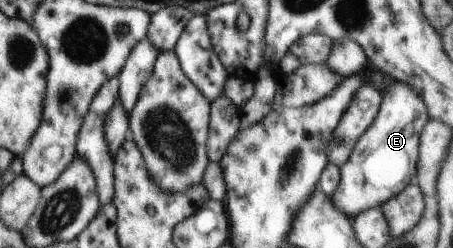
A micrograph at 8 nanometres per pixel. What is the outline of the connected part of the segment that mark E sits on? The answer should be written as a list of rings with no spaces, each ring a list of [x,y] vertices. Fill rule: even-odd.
[[[394,82],[384,92],[381,107],[374,122],[358,139],[348,160],[339,168],[341,179],[337,189],[330,196],[332,204],[352,220],[361,212],[373,209],[374,207],[382,207],[385,202],[400,194],[412,182],[416,182],[419,136],[429,117],[426,105],[423,100],[420,100],[420,96],[416,92],[412,92],[412,90],[408,90],[408,84]]]

